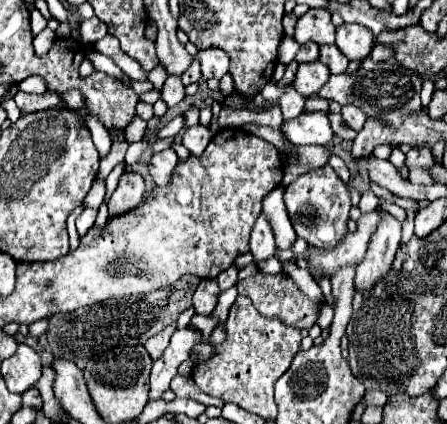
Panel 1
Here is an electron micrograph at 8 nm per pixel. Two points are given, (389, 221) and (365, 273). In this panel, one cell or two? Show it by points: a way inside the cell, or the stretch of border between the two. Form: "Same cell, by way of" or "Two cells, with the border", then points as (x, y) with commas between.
Same cell, by way of (376, 250)

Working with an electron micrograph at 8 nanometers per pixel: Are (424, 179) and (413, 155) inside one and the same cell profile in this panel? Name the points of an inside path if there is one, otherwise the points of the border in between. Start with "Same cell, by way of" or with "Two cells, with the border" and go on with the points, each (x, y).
Two cells, with the border (408, 169), (413, 167), (420, 167), (428, 170)

